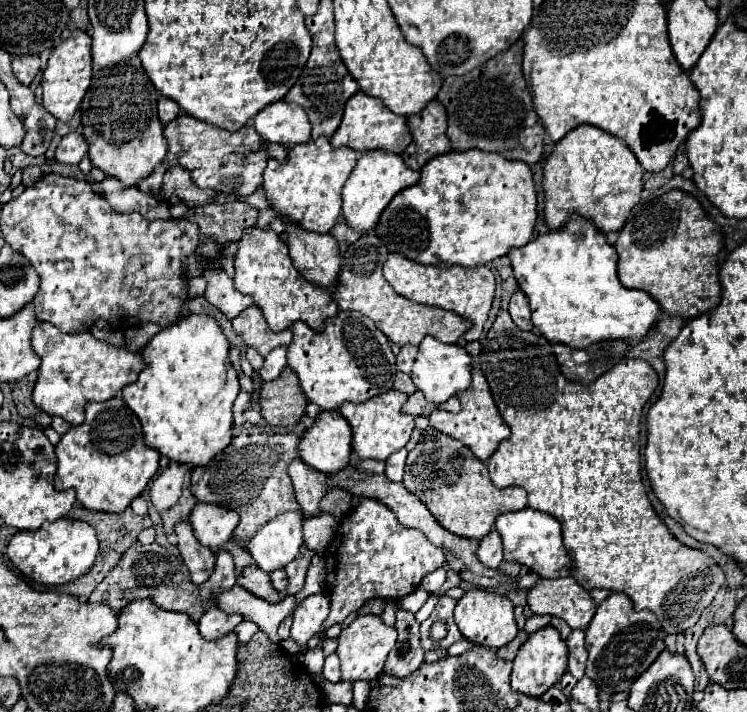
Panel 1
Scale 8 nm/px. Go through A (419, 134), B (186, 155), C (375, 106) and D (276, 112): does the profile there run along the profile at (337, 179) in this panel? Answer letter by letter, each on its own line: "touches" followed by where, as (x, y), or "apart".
A: apart
B: touches (273, 158)
C: touches (343, 146)
D: touches (299, 143)

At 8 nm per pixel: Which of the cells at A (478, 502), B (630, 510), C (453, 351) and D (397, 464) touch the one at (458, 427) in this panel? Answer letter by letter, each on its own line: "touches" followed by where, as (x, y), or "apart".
A: touches (458, 440)
B: touches (496, 408)
C: touches (470, 381)
D: apart

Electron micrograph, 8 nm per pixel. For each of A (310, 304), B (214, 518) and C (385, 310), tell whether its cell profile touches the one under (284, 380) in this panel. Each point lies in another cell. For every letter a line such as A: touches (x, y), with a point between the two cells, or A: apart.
A: apart
B: apart
C: apart

